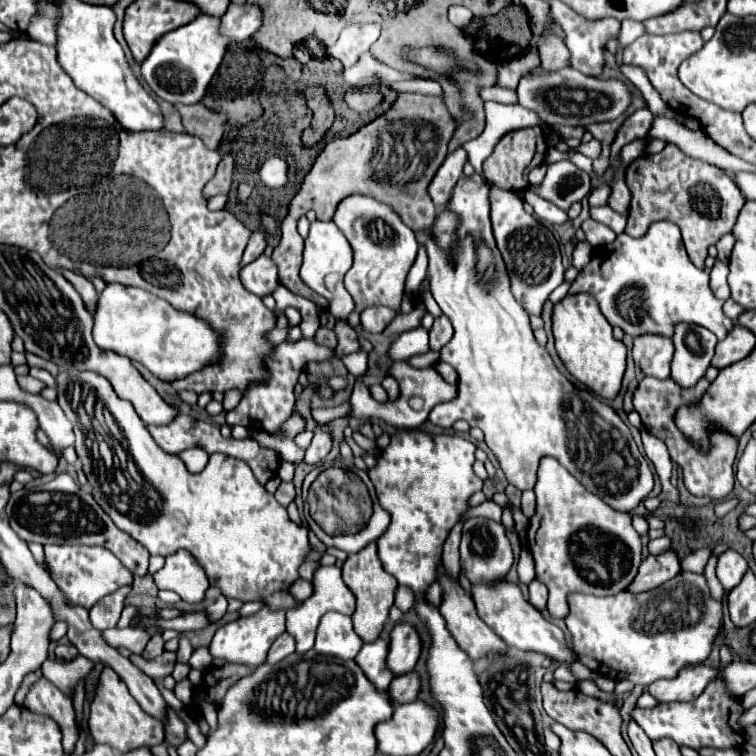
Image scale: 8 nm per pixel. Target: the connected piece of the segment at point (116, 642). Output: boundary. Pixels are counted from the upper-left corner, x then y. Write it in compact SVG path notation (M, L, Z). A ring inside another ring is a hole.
M111 628L101 632L103 638L107 640L107 644L111 644L113 648L117 646L125 646L129 648L133 654L141 654L151 638L151 634L147 630L139 630L139 628Z

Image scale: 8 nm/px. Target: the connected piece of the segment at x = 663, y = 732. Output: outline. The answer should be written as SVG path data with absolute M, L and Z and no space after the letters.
M727 647L720 650L720 668L715 678L715 684L711 684L711 688L707 688L707 692L703 692L703 696L699 696L693 702L667 702L667 704L657 704L651 710L643 710L643 708L635 708L633 710L633 720L643 728L643 732L651 738L673 738L677 744L681 746L689 746L693 750L699 750L703 746L711 746L711 748L729 748L729 746L737 746L737 738L739 738L739 716L743 712L741 702L731 696L725 690L725 681L721 674L722 669L727 662L731 662L731 654Z

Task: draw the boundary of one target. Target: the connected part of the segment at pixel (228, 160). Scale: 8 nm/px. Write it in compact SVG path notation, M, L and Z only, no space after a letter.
M229 154L223 156L223 160L217 166L215 176L207 182L203 188L203 196L217 196L217 194L227 194L233 182L233 158Z

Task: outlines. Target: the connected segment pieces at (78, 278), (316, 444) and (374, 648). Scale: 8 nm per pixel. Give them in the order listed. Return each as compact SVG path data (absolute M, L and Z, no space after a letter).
M61 270L61 274L65 276L65 280L67 280L67 282L71 280L71 286L75 286L75 290L77 290L77 292L79 292L79 296L83 298L83 302L85 302L87 310L89 310L89 312L93 312L93 310L95 310L95 296L97 296L97 292L95 292L93 284L91 284L85 276L81 276L81 274L73 272L73 270Z
M325 426L317 428L315 436L313 436L313 442L305 450L305 462L307 464L321 462L327 456L327 452L331 450L331 444L333 444L333 440L331 440L331 434L327 432L327 428Z
M379 638L371 644L363 644L359 654L355 656L355 662L365 672L369 682L373 682L377 692L383 692L389 686L389 682L393 680L391 672L387 672L385 656L387 656L387 640L383 640L383 638Z

